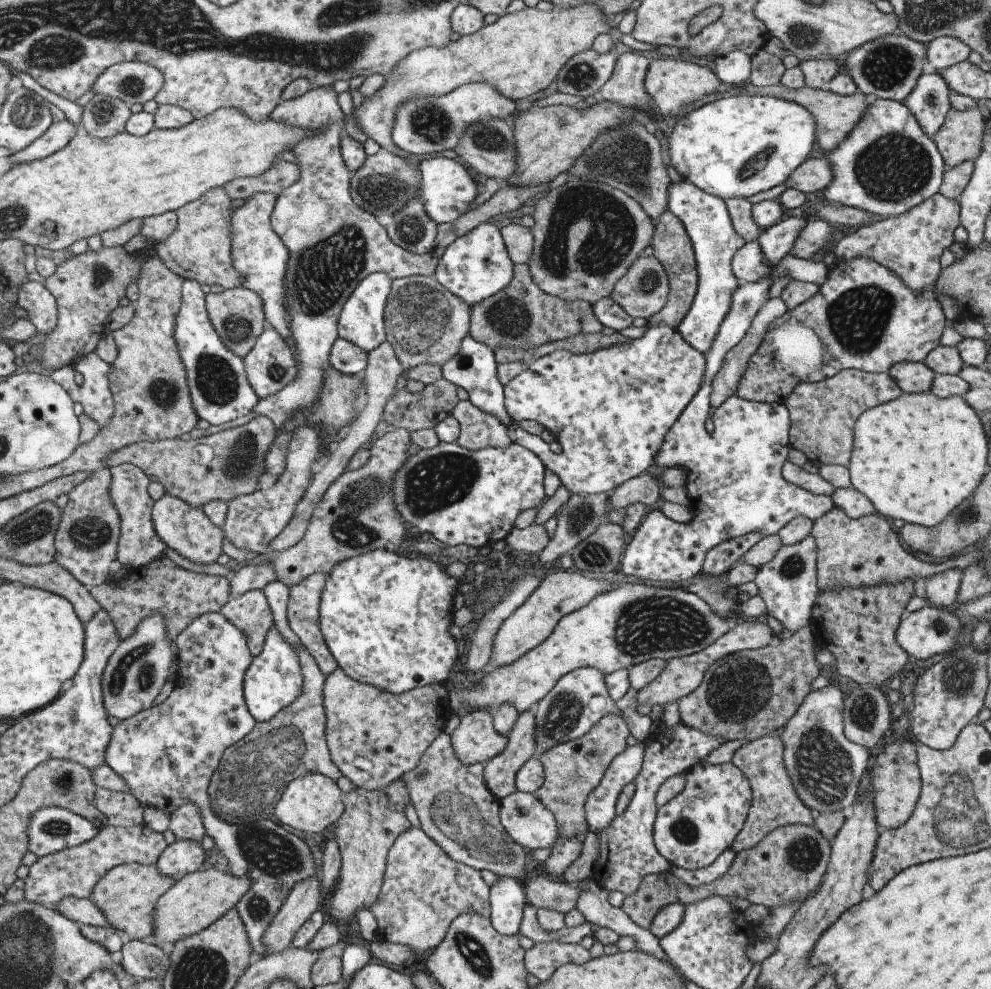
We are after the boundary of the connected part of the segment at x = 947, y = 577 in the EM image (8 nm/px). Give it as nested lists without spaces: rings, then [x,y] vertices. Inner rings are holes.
[[[948,569],[930,576],[925,583],[925,602],[939,609],[953,609],[961,575],[958,569]]]

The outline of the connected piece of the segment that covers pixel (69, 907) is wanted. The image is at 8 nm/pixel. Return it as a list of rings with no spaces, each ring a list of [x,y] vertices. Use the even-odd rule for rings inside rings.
[[[77,897],[61,899],[60,903],[57,903],[52,909],[78,925],[105,927],[112,932],[112,927],[106,922],[103,913],[89,899],[78,899]]]

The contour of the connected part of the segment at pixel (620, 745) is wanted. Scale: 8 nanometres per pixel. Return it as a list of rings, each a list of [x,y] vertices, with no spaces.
[[[602,716],[583,736],[556,744],[537,752],[536,758],[543,767],[543,782],[532,792],[541,804],[552,812],[562,839],[584,836],[588,824],[584,817],[584,804],[589,793],[600,783],[606,768],[615,756],[625,750],[625,738],[630,735],[626,722],[619,716]]]

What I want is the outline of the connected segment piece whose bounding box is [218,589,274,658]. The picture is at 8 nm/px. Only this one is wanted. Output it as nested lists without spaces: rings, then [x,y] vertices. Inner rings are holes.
[[[262,589],[231,596],[218,612],[241,631],[250,655],[256,657],[264,645],[267,631],[274,624]]]

